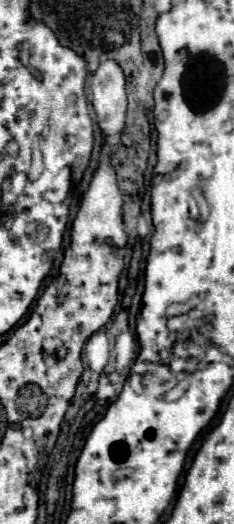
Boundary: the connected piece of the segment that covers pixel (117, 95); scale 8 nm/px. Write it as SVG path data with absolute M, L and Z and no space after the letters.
M116 61L100 63L92 77L92 105L106 135L120 135L126 119L126 77Z

